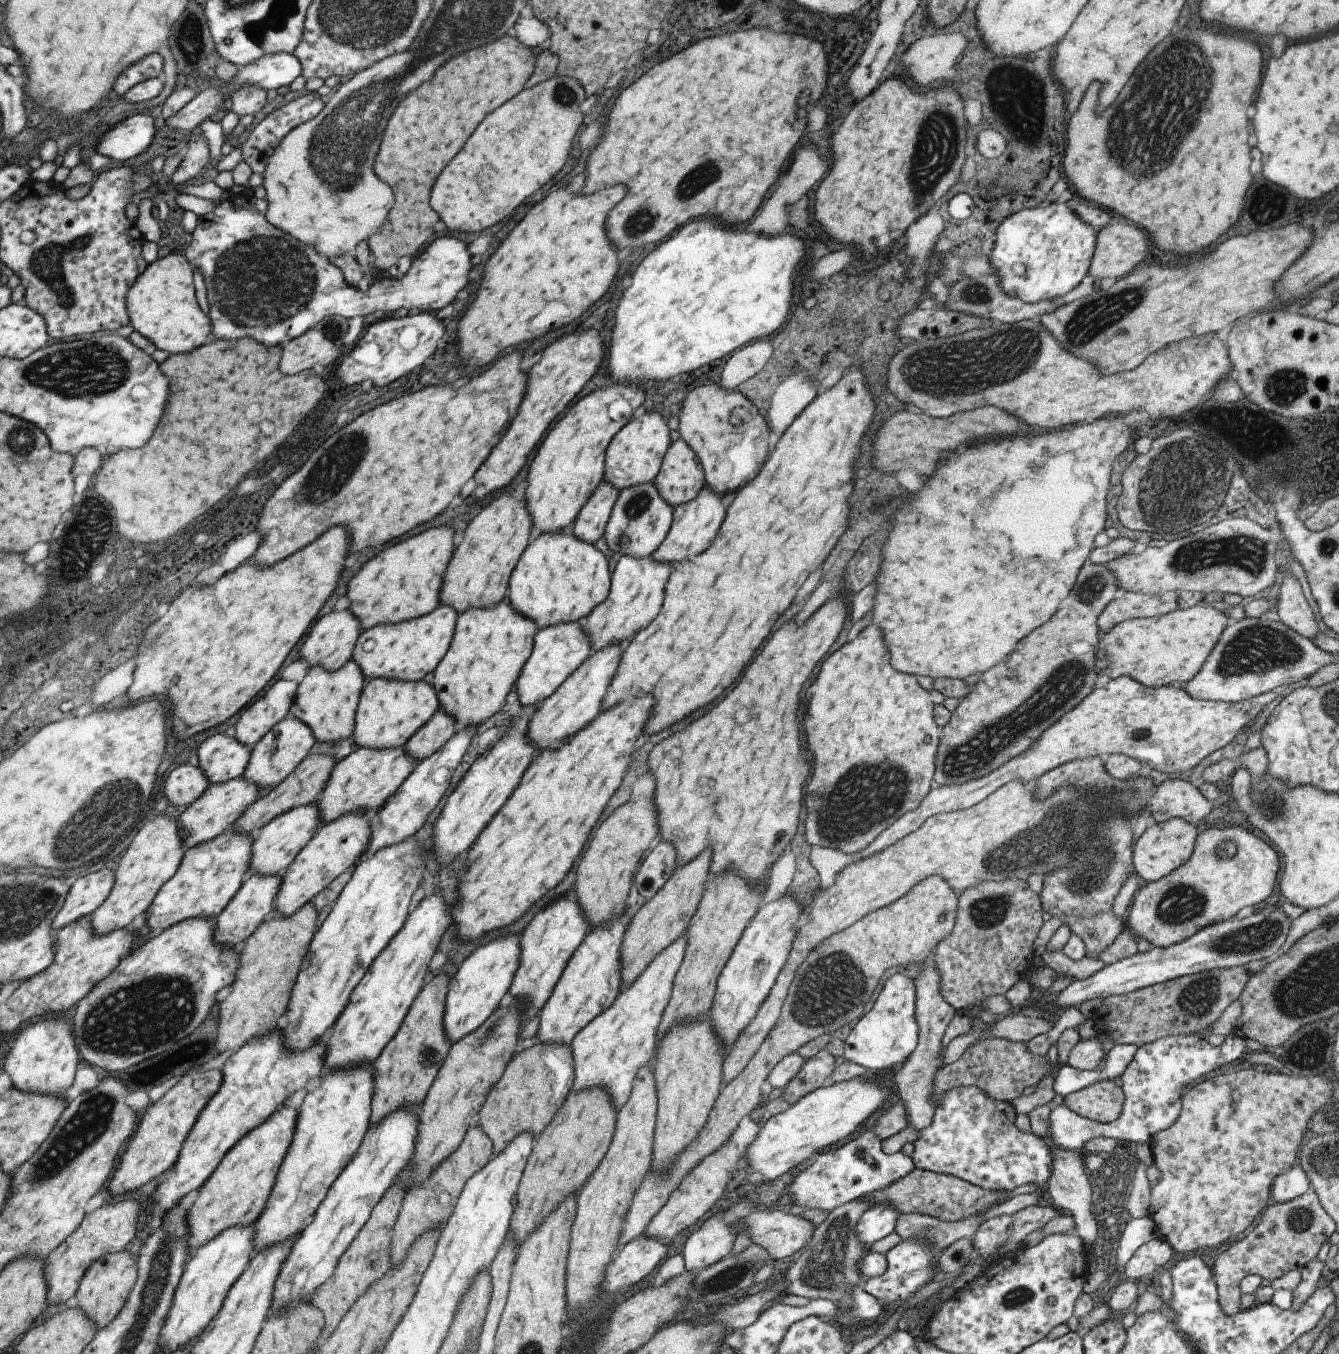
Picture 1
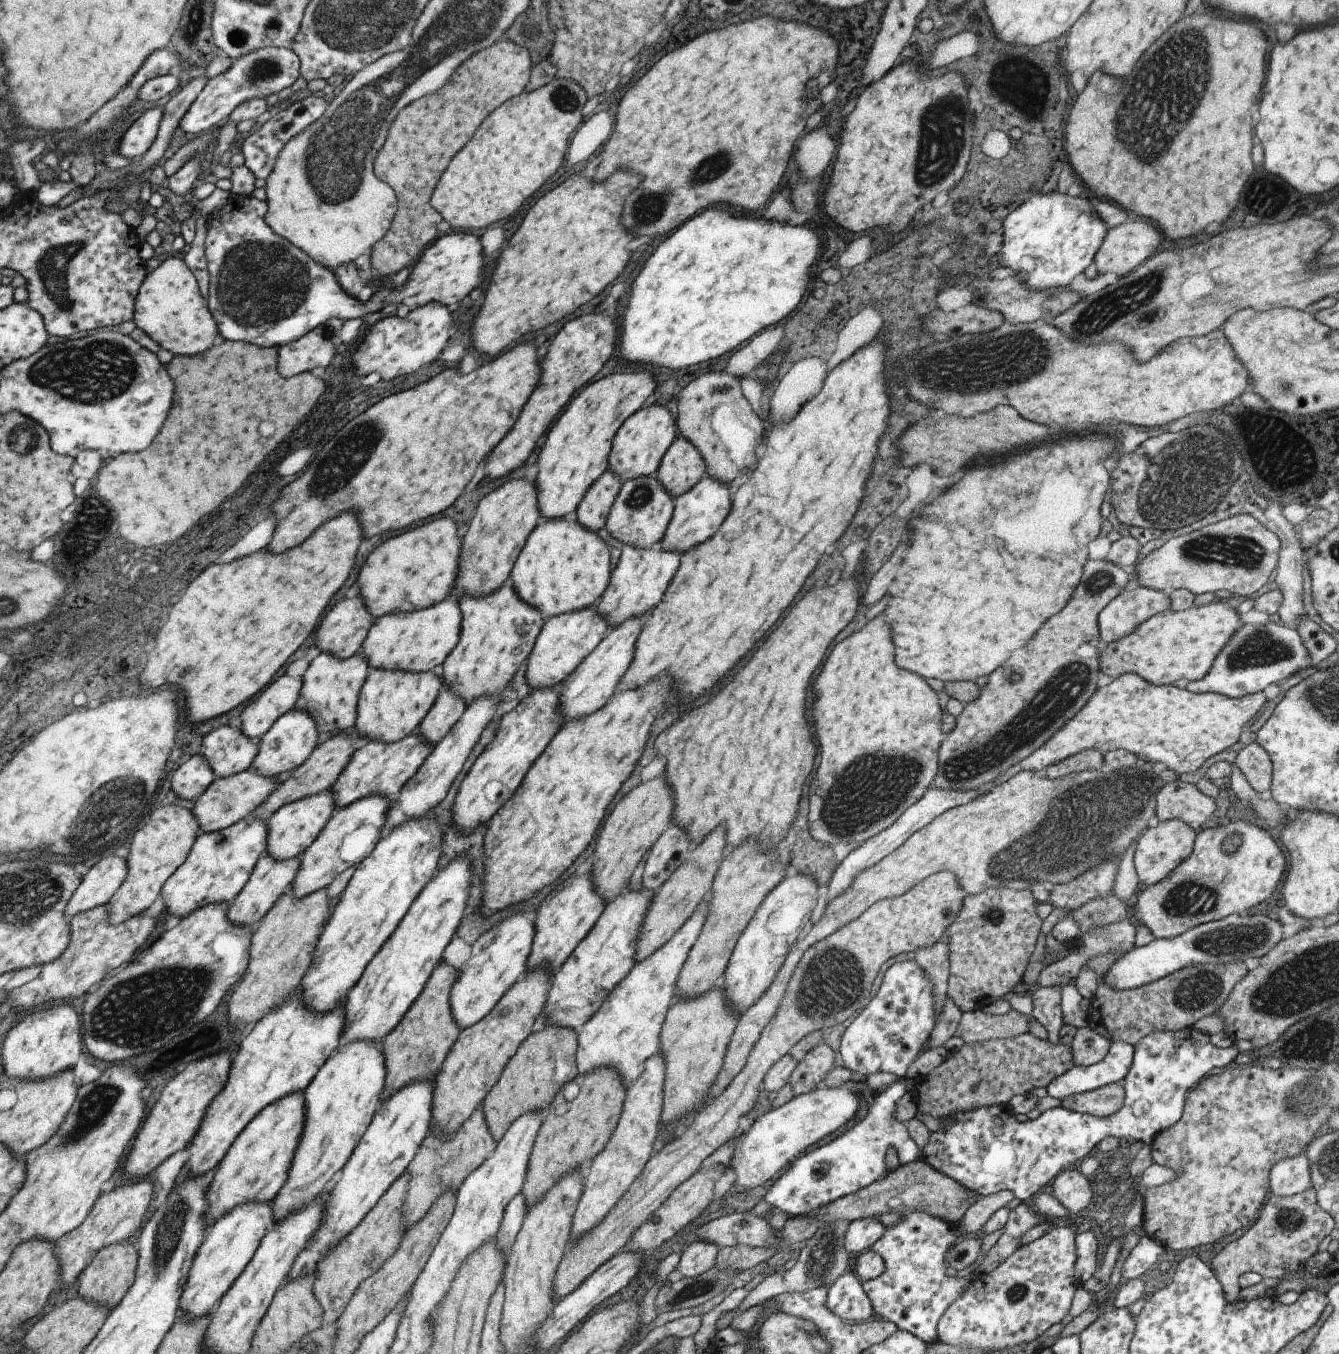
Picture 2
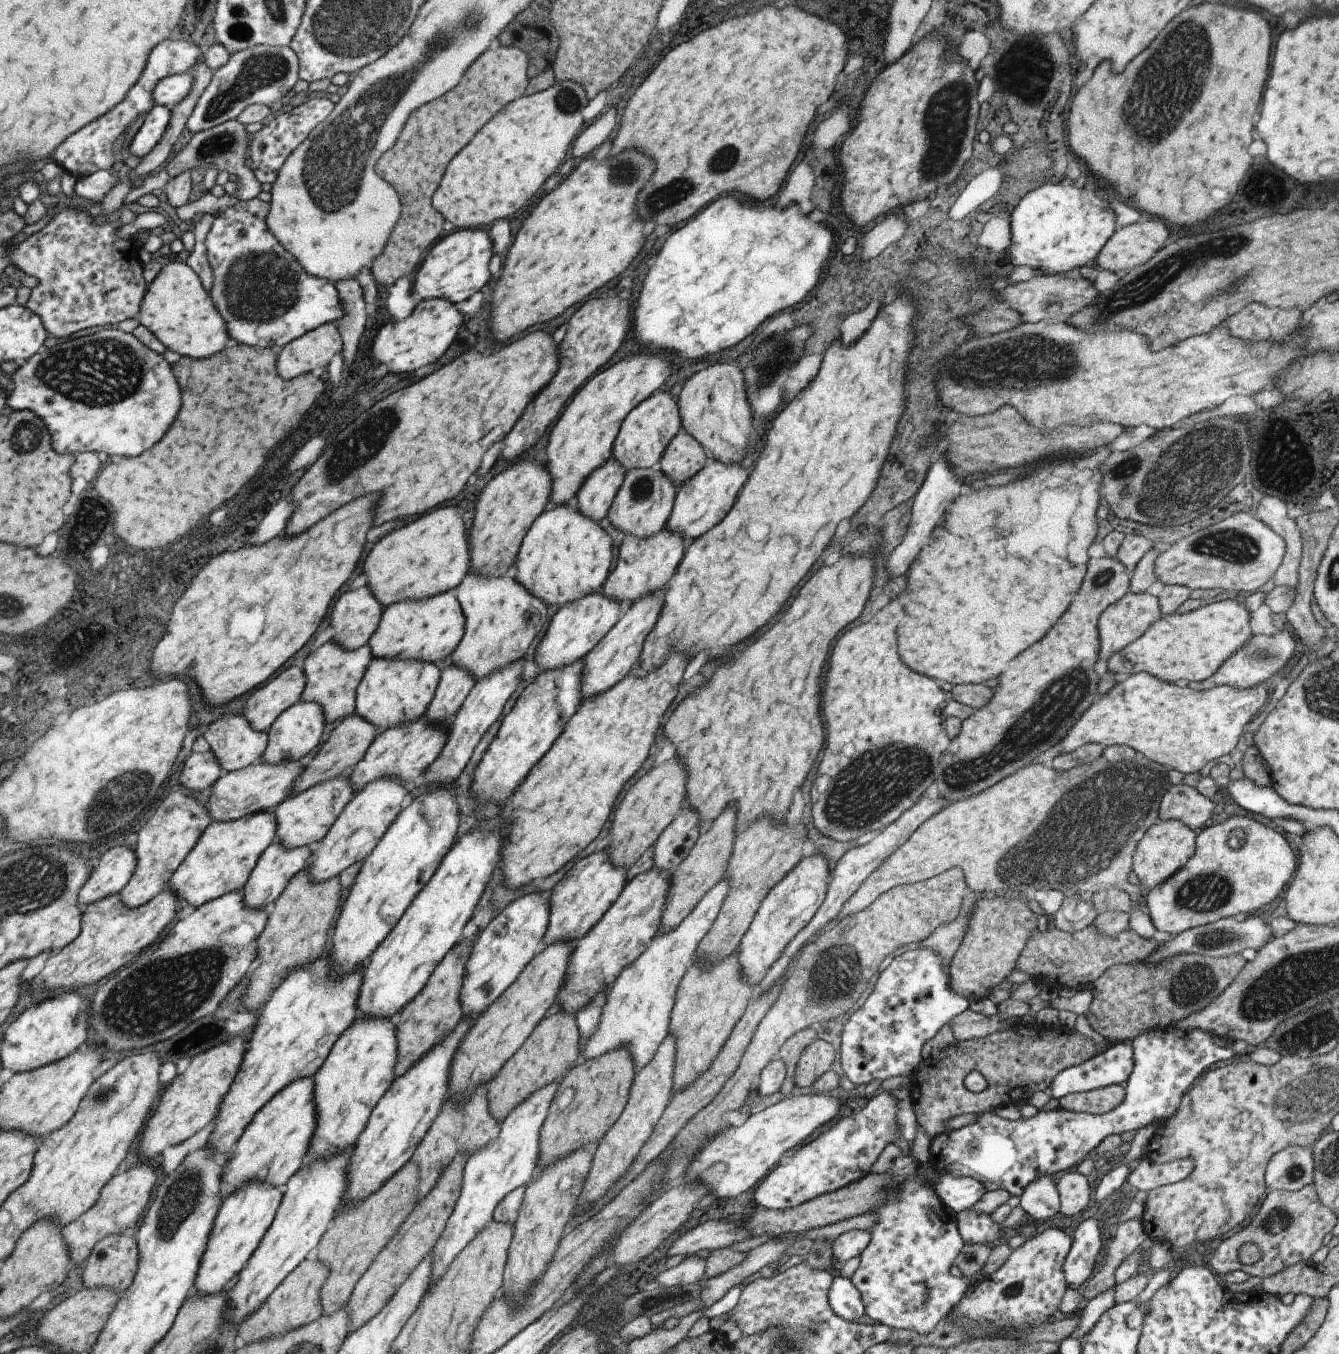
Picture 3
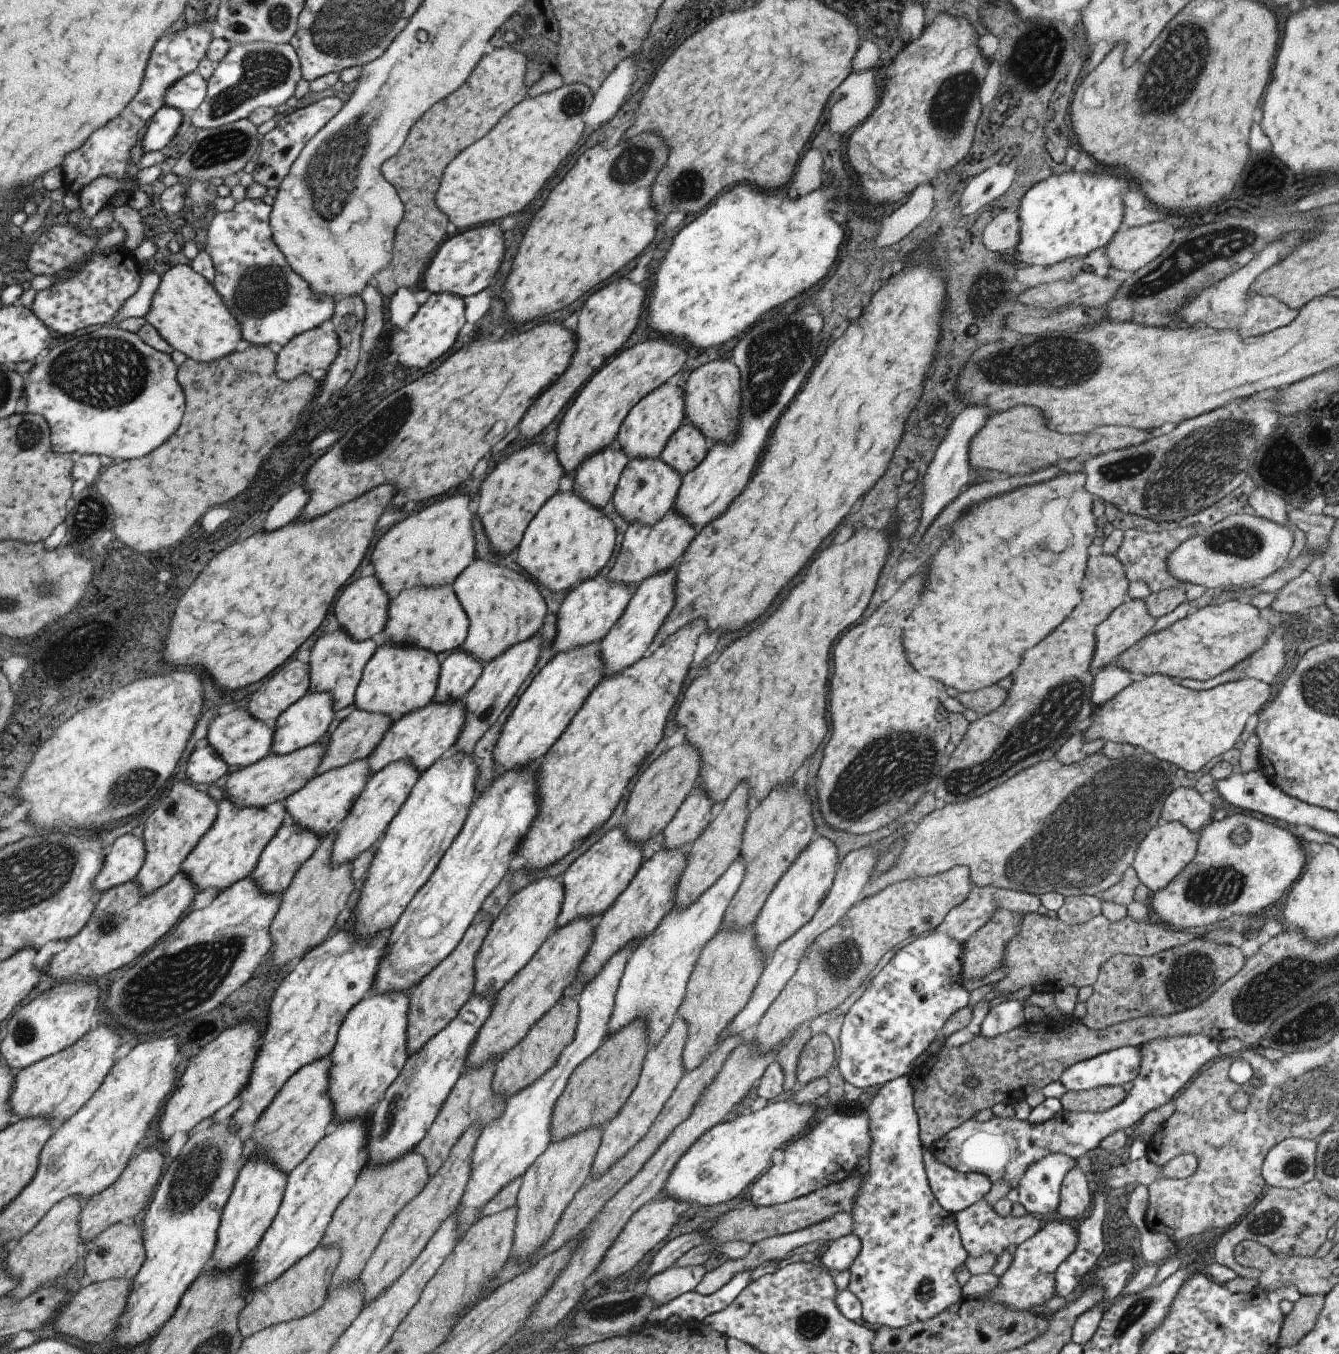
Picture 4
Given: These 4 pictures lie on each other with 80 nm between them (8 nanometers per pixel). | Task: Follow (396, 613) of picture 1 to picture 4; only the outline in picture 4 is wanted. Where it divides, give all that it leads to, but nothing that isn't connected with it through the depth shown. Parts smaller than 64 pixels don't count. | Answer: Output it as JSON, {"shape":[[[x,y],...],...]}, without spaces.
{"shape":[[[467,496],[439,500],[389,528],[371,550],[373,576],[389,599],[413,587],[450,585],[474,561],[471,512]]]}

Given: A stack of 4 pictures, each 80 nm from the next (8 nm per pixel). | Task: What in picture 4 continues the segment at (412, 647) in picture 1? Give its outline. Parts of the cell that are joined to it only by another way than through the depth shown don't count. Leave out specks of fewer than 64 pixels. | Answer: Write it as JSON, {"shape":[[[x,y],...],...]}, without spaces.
{"shape":[[[451,585],[442,587],[413,587],[400,590],[395,598],[388,599],[387,616],[382,632],[378,636],[381,642],[393,645],[408,645],[433,653],[455,651],[465,640],[468,620],[461,608]]]}

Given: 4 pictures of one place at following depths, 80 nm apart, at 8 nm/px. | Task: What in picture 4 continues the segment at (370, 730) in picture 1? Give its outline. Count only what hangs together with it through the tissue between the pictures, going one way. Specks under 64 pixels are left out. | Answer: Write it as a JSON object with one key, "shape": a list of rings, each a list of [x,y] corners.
{"shape":[[[381,642],[364,666],[363,676],[355,690],[355,708],[368,713],[381,713],[392,721],[432,702],[440,664],[429,651]]]}

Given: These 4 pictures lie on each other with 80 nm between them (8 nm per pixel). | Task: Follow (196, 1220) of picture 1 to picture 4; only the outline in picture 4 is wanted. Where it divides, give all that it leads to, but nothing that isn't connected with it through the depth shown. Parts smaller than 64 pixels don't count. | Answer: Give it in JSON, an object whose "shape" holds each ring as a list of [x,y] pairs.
{"shape":[[[330,1054],[304,1066],[261,1115],[254,1131],[245,1139],[245,1160],[265,1156],[288,1175],[292,1173],[315,1148],[317,1141],[332,1126],[332,1102],[327,1096],[328,1064]]]}

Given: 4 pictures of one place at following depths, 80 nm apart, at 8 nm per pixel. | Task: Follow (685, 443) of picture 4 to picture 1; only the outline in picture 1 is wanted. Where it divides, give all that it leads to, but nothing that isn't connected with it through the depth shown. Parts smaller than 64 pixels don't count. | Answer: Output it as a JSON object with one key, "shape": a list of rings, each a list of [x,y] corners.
{"shape":[[[682,440],[668,446],[653,483],[671,508],[689,502],[705,486],[698,458]]]}

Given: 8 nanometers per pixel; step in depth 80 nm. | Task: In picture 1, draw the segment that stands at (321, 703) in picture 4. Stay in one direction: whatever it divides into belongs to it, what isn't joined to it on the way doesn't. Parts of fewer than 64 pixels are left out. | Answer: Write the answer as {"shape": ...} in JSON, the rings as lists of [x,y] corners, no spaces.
{"shape":[[[289,716],[273,727],[252,749],[252,760],[243,774],[244,779],[262,788],[276,788],[312,753],[315,738],[310,726],[297,717]]]}

